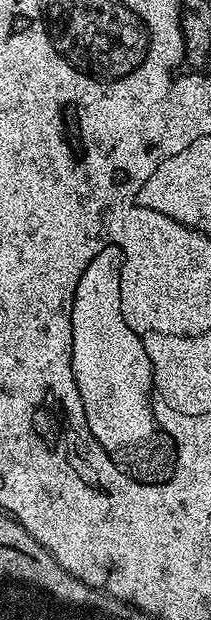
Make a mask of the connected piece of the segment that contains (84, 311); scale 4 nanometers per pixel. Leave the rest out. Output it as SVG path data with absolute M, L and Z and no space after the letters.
M111 246L102 249L98 253L98 257L94 257L90 261L90 265L86 265L86 269L82 269L82 277L78 277L78 289L72 294L72 372L74 373L74 381L78 385L78 393L82 397L82 409L86 413L86 425L90 425L90 433L94 433L98 445L102 445L102 449L112 458L114 465L118 465L118 469L122 469L132 479L137 479L139 483L165 483L172 479L172 474L176 468L176 446L171 437L157 427L156 414L152 412L152 366L150 365L150 357L144 348L143 339L137 337L134 329L128 324L128 319L124 316L123 269L124 254L122 249Z

